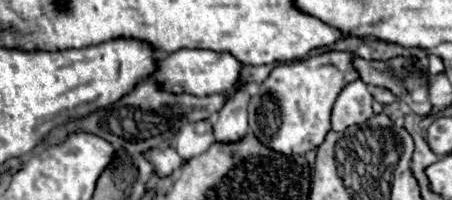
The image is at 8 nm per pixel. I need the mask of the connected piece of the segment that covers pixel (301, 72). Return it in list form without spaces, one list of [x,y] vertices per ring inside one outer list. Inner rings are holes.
[[[326,51],[274,67],[250,99],[248,123],[254,137],[262,145],[268,145],[268,149],[284,155],[304,155],[320,147],[330,131],[330,111],[338,93],[356,79],[358,73],[352,69],[352,55],[342,51]]]

